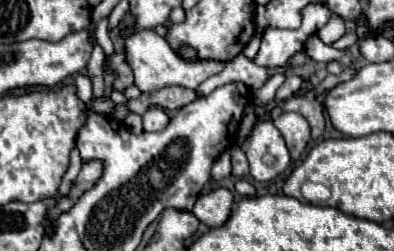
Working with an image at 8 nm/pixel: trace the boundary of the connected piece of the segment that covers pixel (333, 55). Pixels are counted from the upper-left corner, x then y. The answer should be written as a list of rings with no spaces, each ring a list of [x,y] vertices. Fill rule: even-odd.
[[[316,35],[308,37],[308,41],[304,45],[304,51],[312,61],[322,61],[322,63],[338,61],[346,53],[346,51],[338,51],[338,49],[326,49],[326,45]]]

